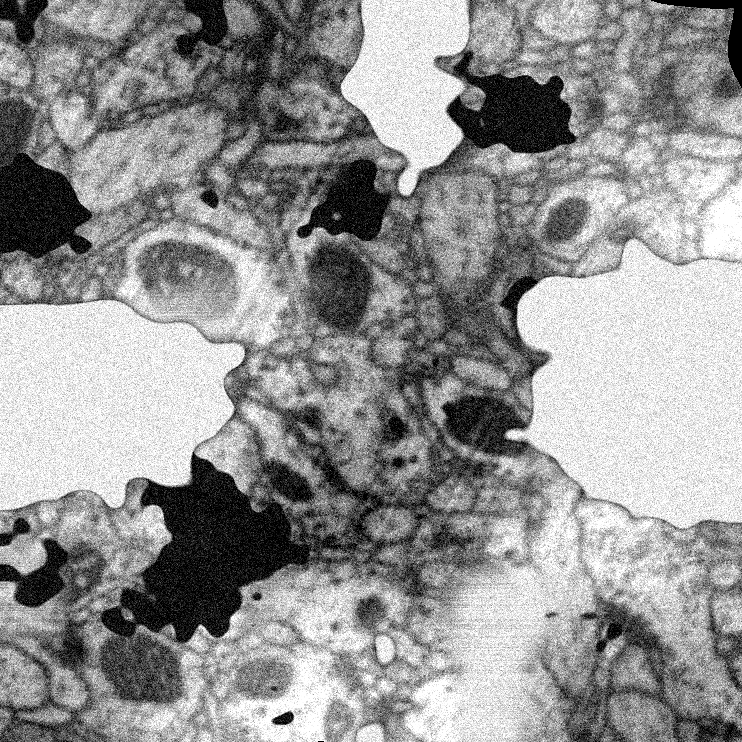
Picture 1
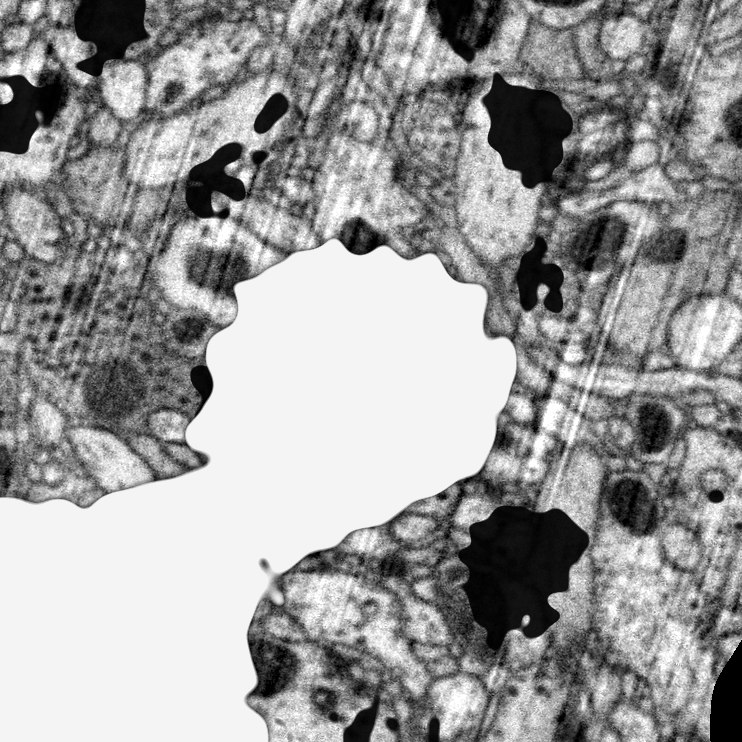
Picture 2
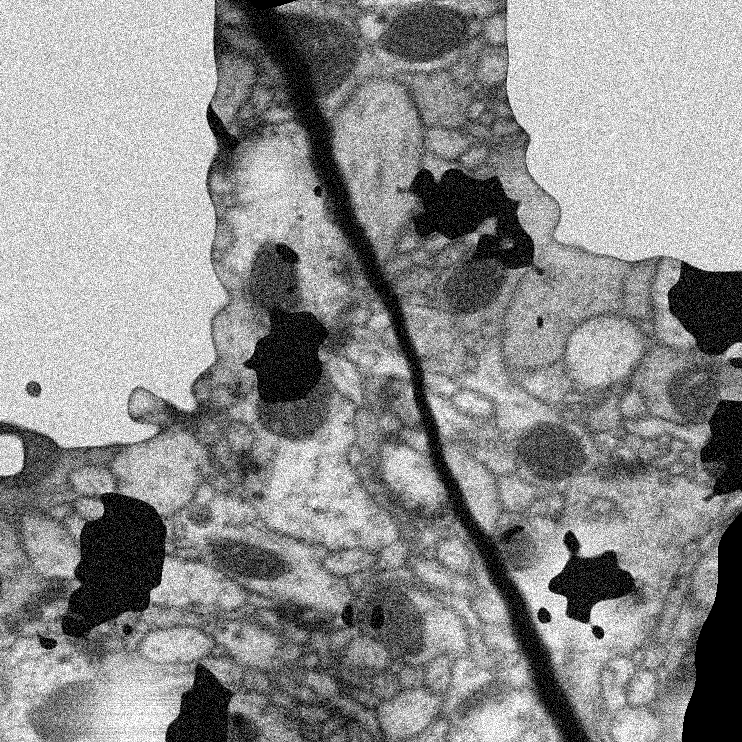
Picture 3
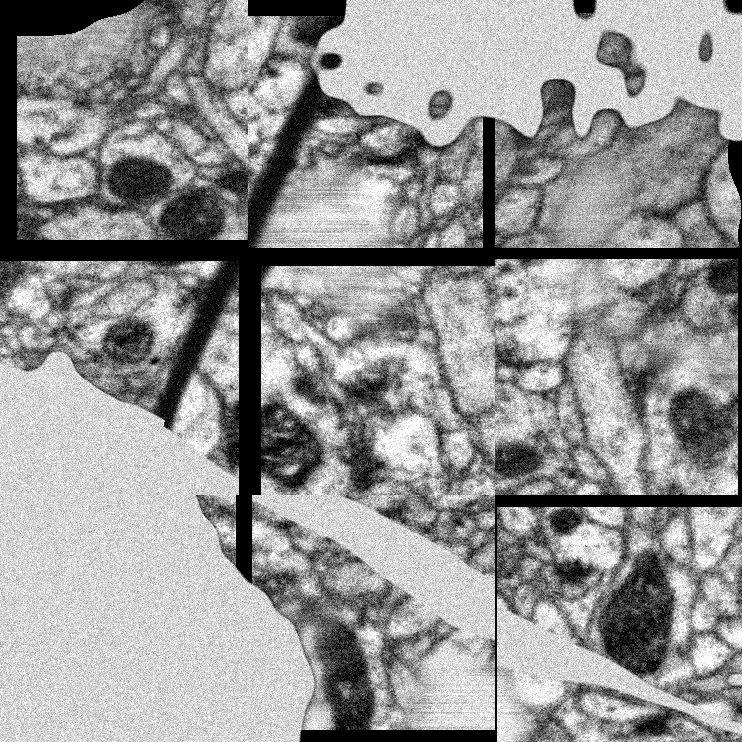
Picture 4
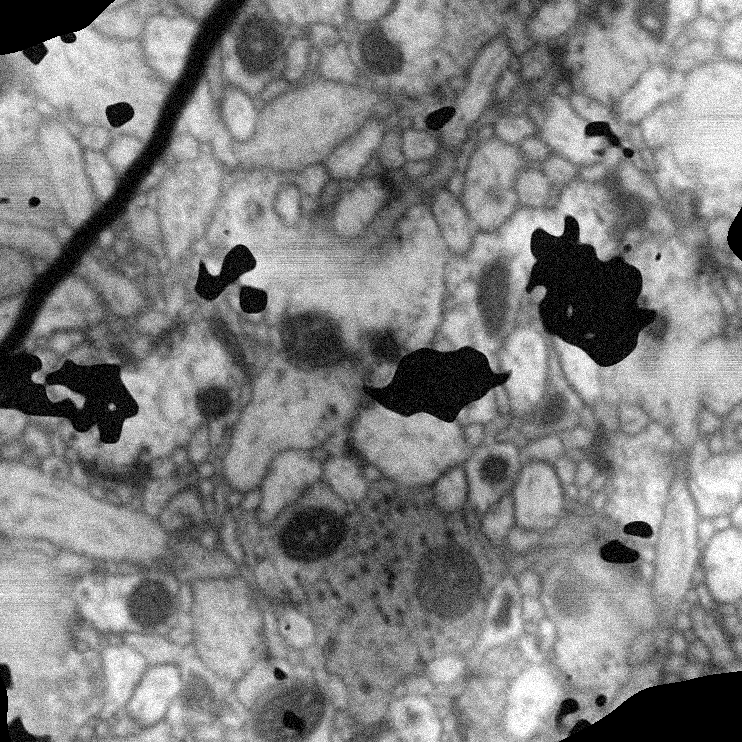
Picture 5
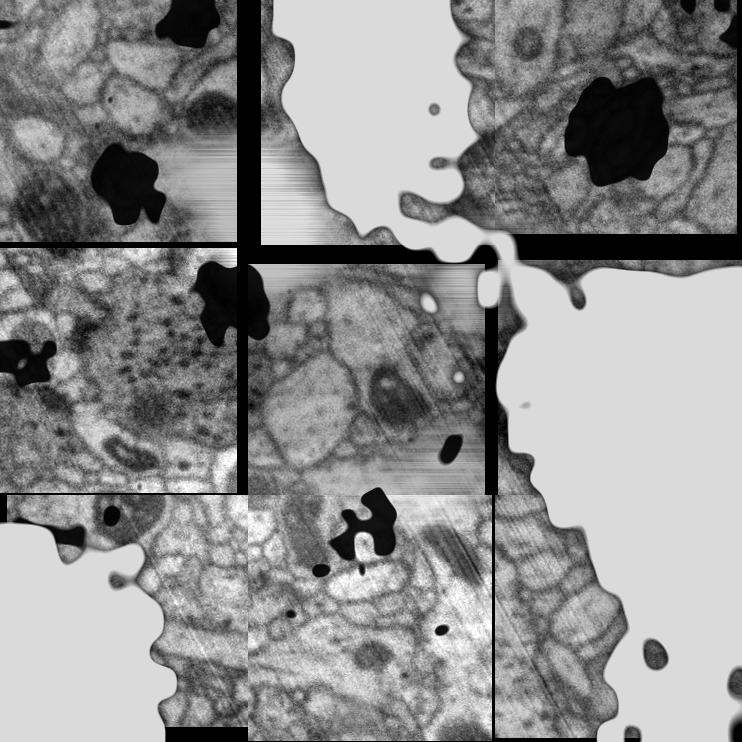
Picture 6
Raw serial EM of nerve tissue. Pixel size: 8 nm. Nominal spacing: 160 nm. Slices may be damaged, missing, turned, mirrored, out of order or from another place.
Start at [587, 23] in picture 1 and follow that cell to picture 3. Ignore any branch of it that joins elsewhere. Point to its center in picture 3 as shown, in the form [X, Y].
[495, 65]

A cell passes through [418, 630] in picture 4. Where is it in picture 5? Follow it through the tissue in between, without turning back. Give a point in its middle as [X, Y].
[533, 187]

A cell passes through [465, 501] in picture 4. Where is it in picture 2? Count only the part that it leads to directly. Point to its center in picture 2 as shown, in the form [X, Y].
[405, 529]

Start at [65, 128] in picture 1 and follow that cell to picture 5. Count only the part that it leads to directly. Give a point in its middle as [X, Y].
[123, 665]

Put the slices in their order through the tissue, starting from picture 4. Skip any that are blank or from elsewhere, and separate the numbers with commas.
4, 6, 5, 3, 2, 1

